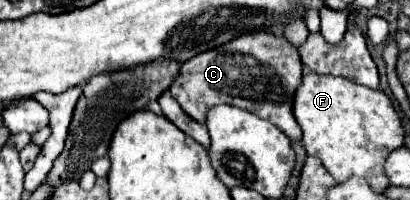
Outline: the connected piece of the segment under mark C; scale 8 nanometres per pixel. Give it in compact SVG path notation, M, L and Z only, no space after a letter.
M244 34L220 50L208 50L196 58L190 58L180 66L180 74L170 86L172 96L182 110L194 120L204 122L208 108L216 104L232 104L254 112L256 116L270 120L288 138L300 140L300 126L292 118L292 94L302 82L302 62L298 50L286 40L274 34Z

